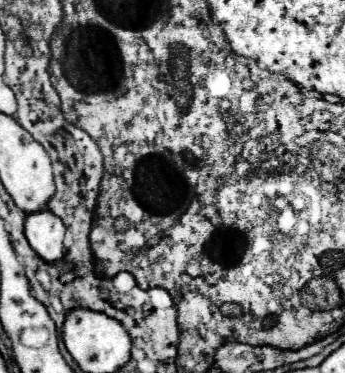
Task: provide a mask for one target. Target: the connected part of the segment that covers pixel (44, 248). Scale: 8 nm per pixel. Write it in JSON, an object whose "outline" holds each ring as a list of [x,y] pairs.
{"outline":[[[50,209],[34,211],[26,215],[24,235],[30,247],[48,263],[54,263],[64,257],[64,223]]]}

